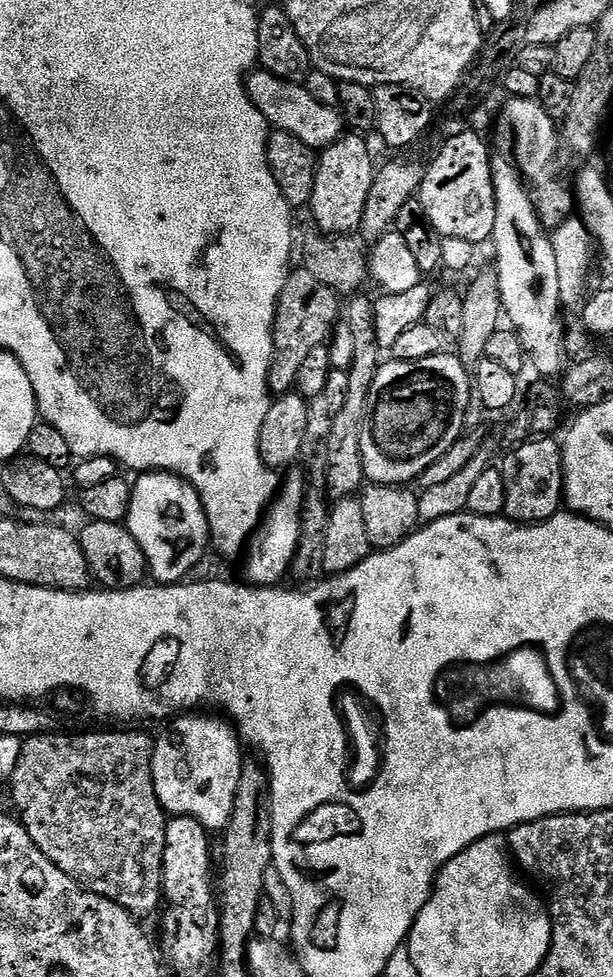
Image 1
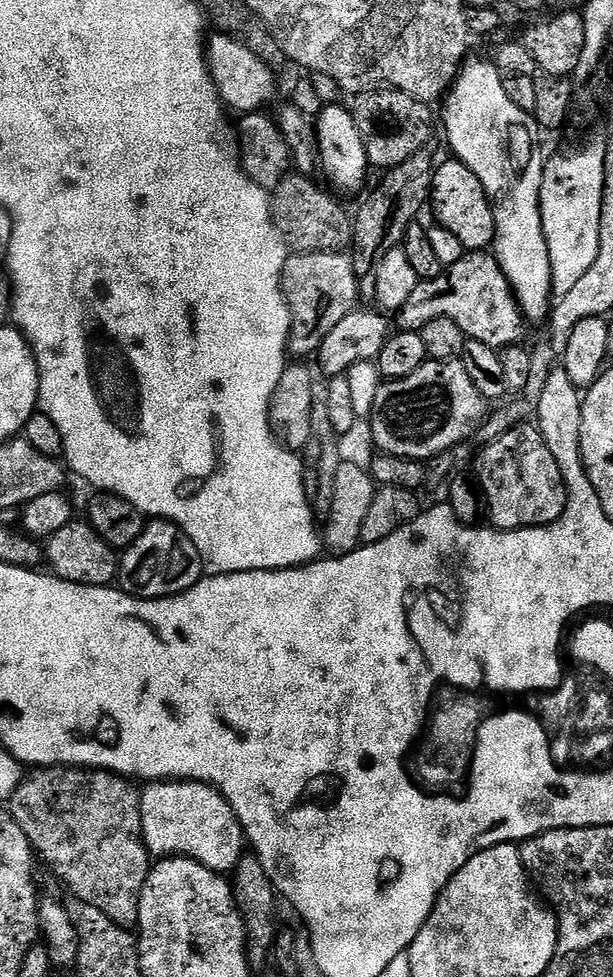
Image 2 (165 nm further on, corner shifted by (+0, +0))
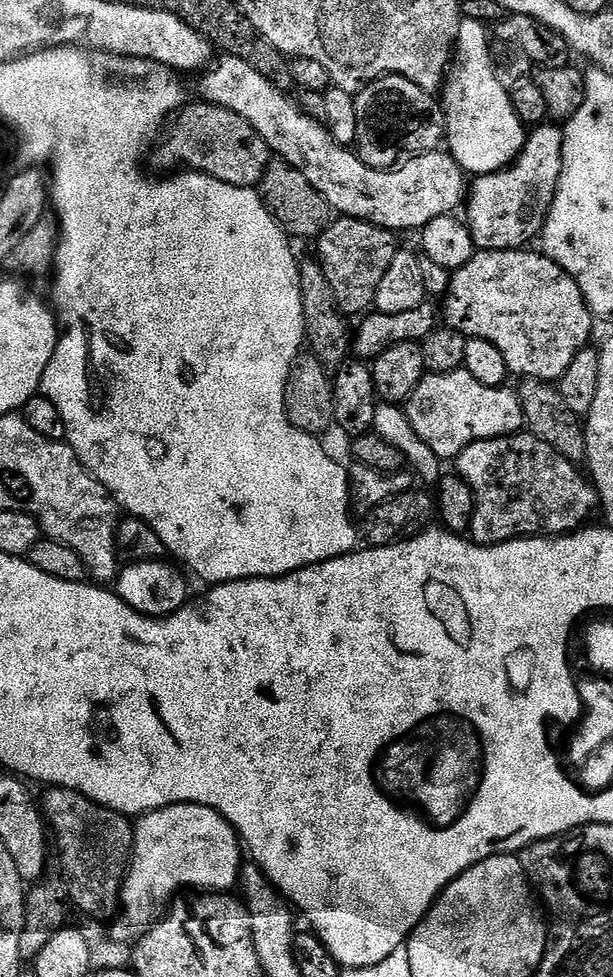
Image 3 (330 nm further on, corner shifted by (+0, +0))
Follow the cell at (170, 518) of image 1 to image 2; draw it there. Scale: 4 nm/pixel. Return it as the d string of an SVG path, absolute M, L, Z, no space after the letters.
M153 519L145 523L144 532L120 556L118 584L129 596L145 600L163 600L165 596L177 596L188 592L205 575L206 565L198 546L190 542L177 524L170 520Z

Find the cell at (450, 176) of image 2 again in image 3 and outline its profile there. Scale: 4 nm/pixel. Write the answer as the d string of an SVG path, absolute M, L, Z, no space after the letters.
M544 122L533 127L527 133L522 150L516 159L506 168L488 170L476 181L471 181L470 195L466 200L468 220L466 227L472 235L473 249L482 252L510 252L523 249L532 239L539 237L544 230L544 223L548 217L550 206L554 202L556 187L562 174L562 146L564 145L563 131L555 123Z

